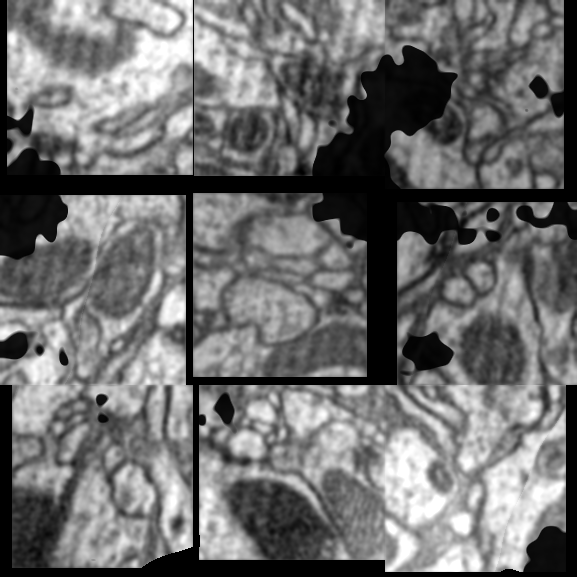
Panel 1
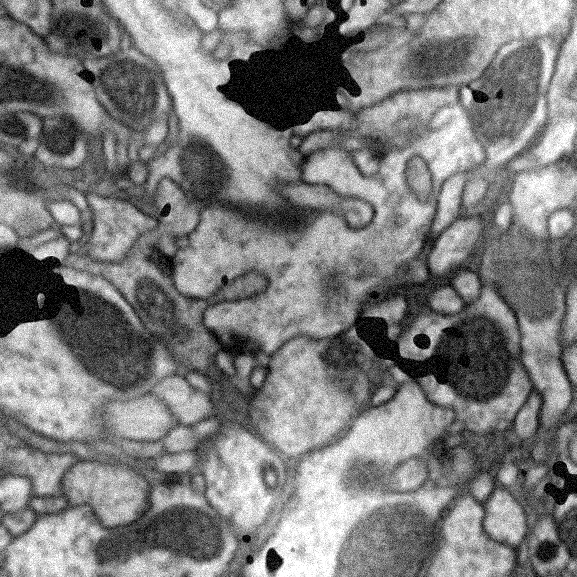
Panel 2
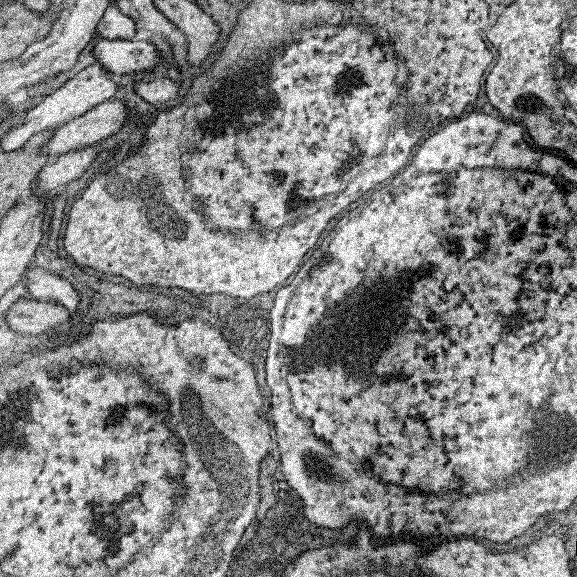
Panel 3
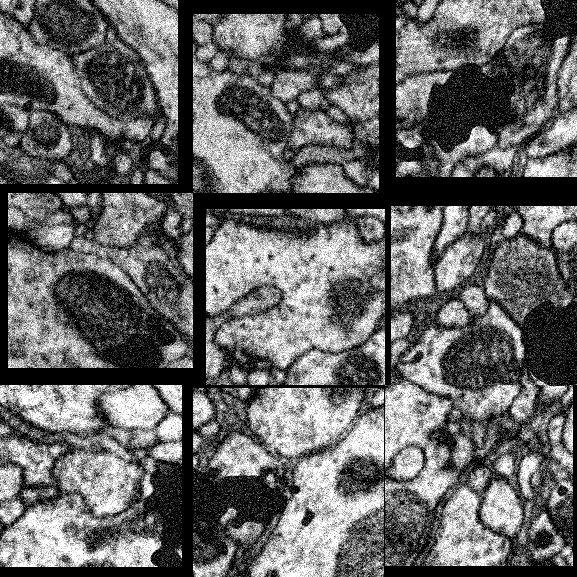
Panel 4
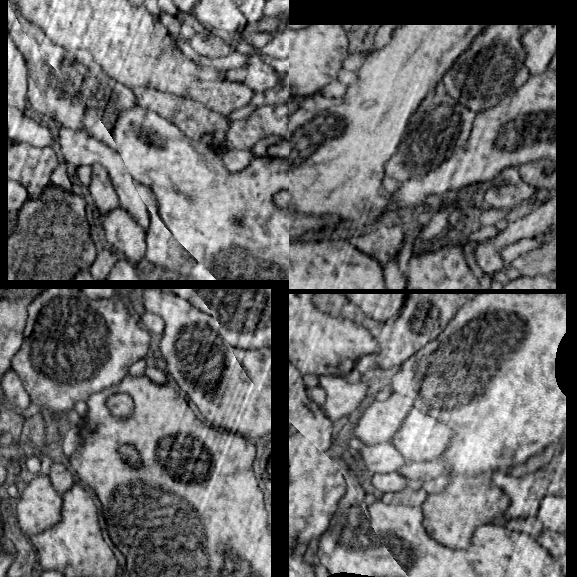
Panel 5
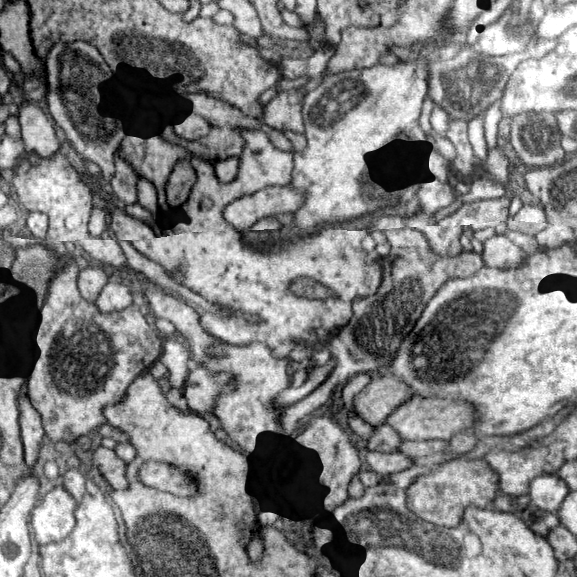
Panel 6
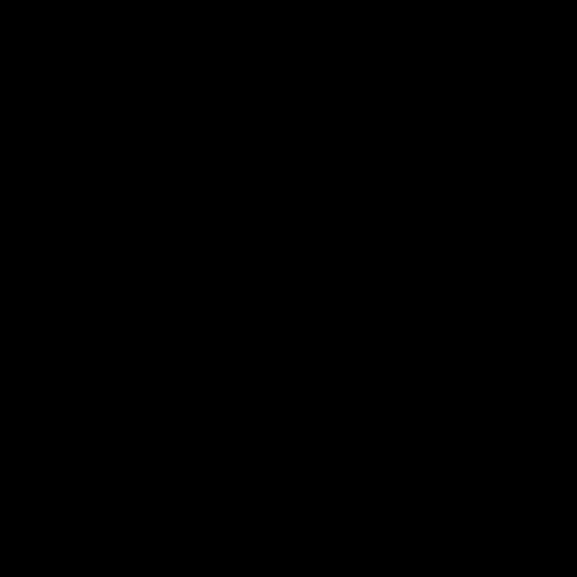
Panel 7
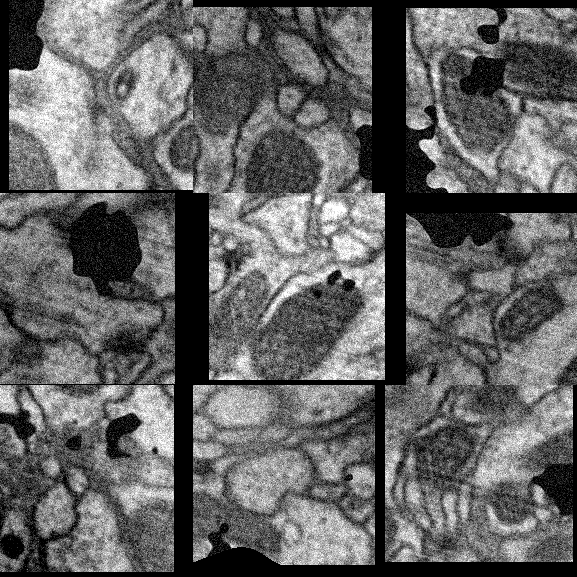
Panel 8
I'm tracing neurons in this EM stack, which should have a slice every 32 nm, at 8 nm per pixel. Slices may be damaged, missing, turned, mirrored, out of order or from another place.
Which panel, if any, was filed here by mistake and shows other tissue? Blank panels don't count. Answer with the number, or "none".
3

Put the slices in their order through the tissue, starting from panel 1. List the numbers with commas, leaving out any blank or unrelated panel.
1, 6, 8, 2, 4, 5

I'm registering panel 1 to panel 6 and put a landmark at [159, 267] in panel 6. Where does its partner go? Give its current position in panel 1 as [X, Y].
[402, 294]

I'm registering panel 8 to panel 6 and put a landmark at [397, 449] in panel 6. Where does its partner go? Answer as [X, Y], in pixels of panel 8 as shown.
[215, 437]

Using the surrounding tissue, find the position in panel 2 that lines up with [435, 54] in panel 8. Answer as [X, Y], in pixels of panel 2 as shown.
[547, 46]

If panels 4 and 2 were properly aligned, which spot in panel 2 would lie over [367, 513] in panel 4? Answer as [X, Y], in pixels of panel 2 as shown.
[368, 510]

